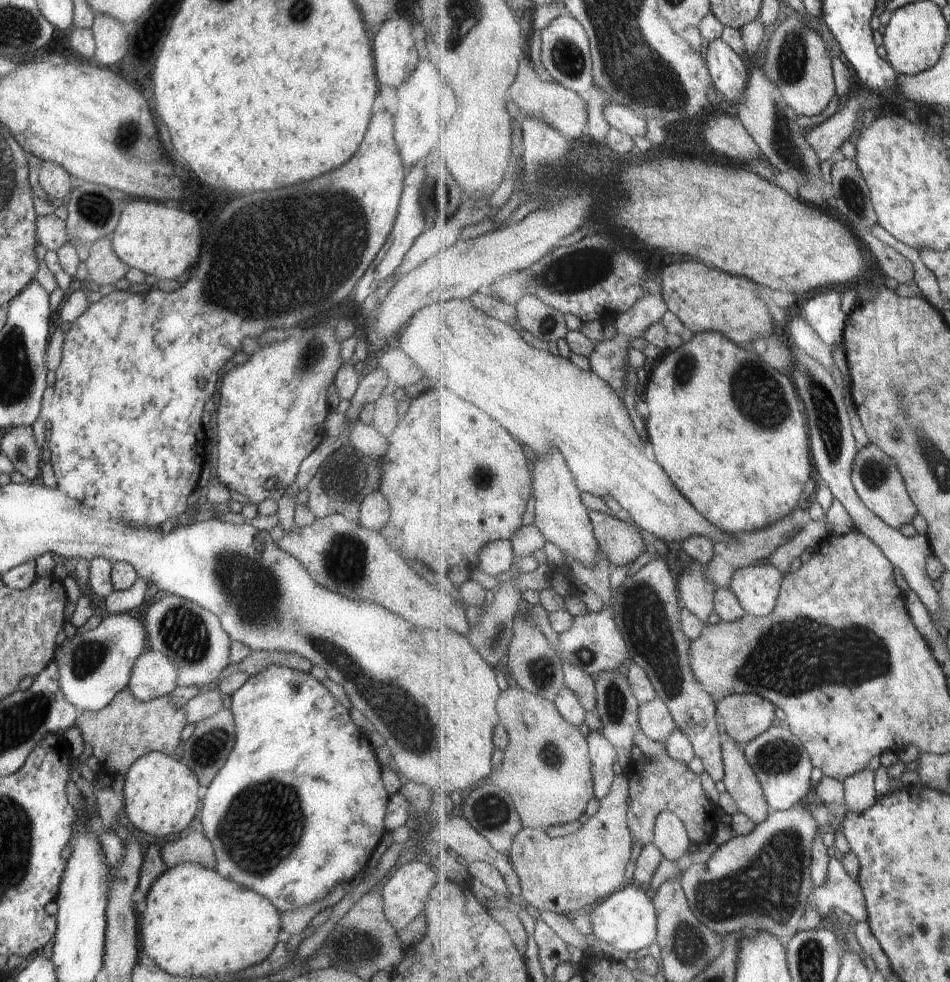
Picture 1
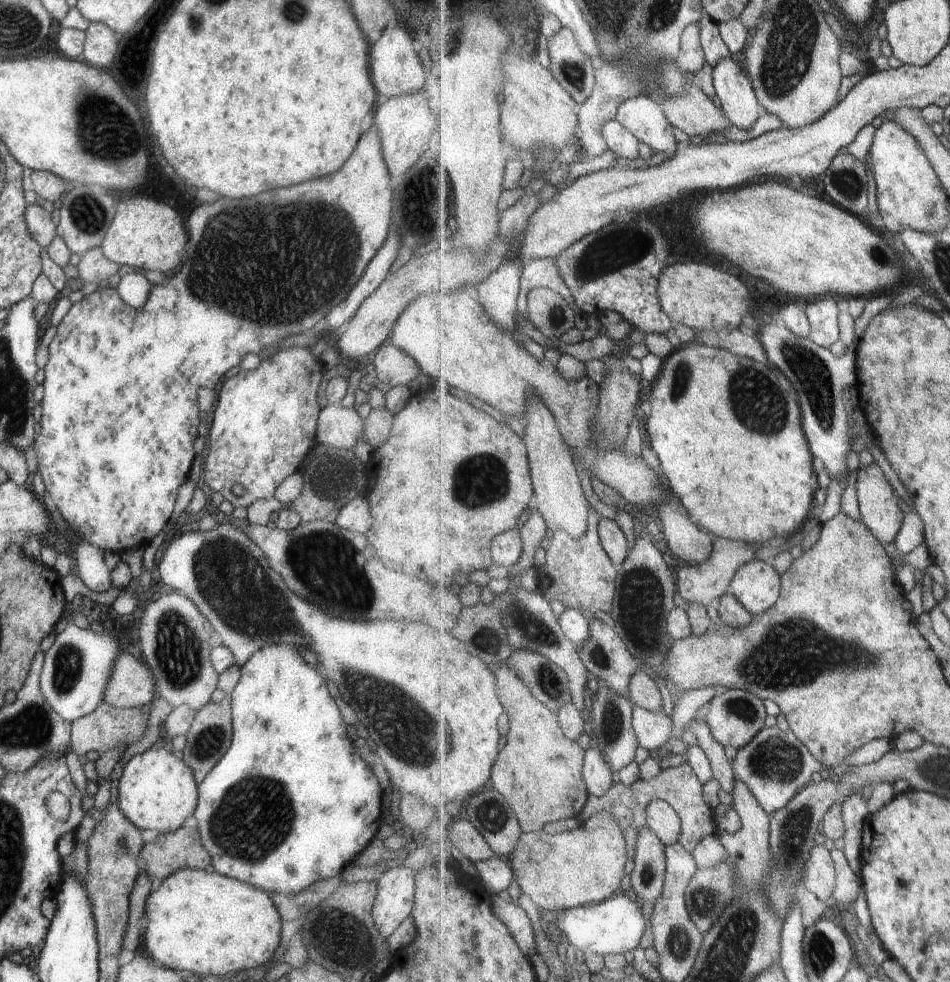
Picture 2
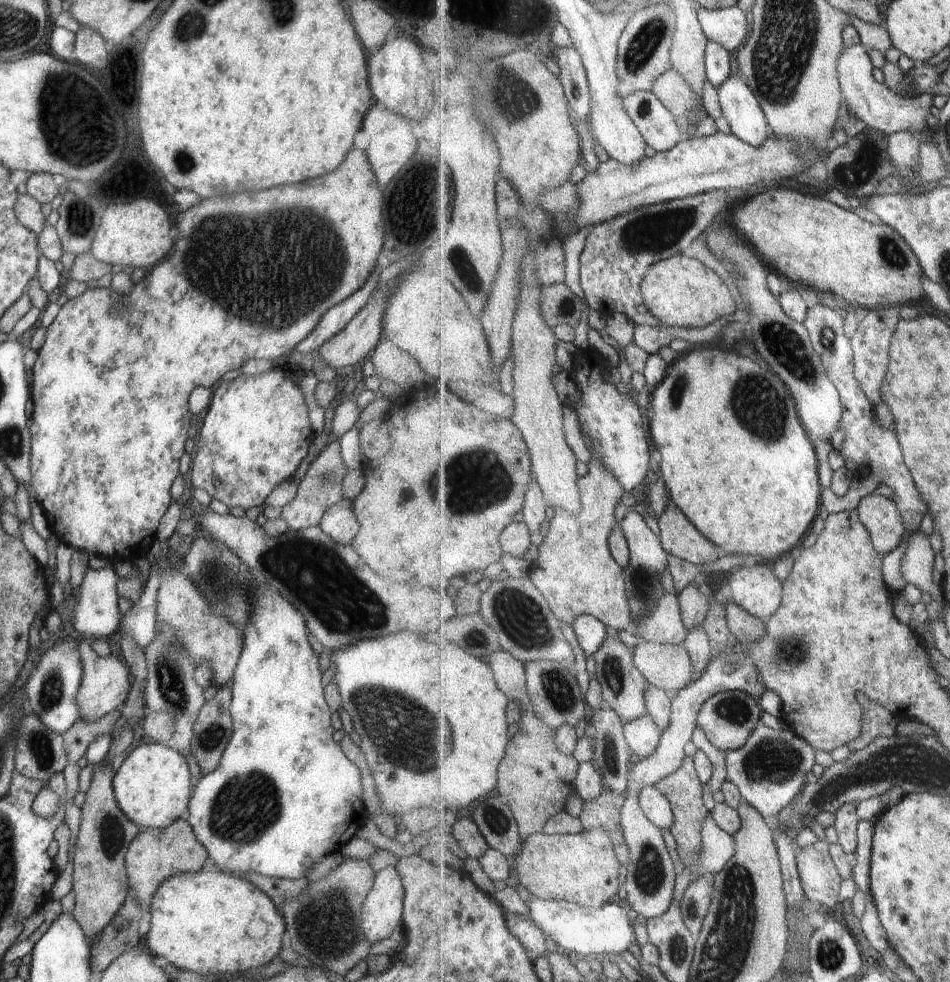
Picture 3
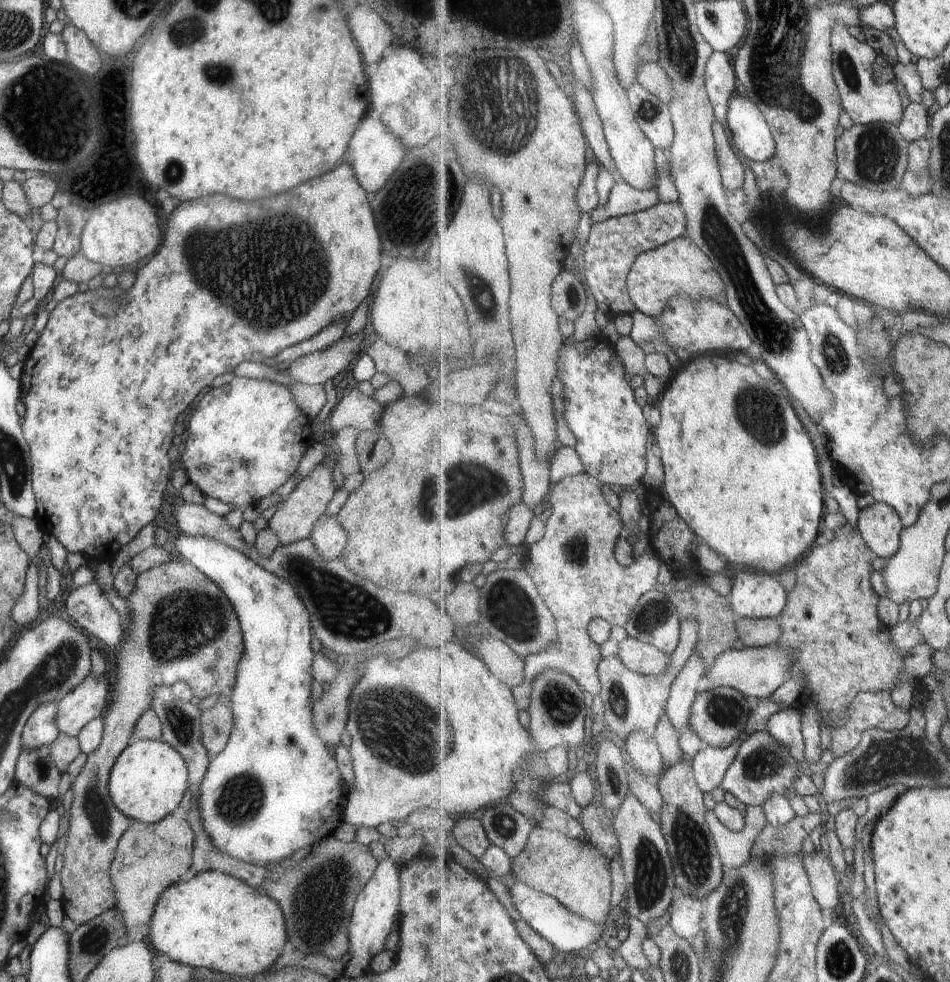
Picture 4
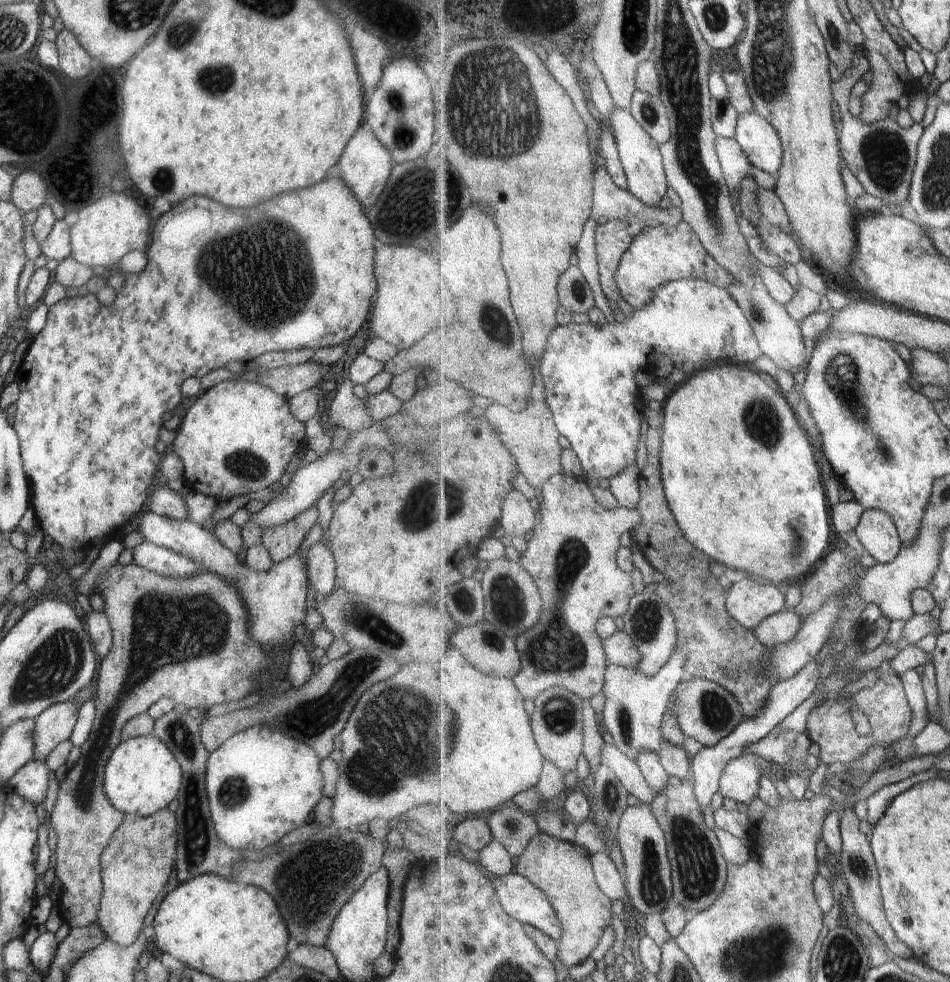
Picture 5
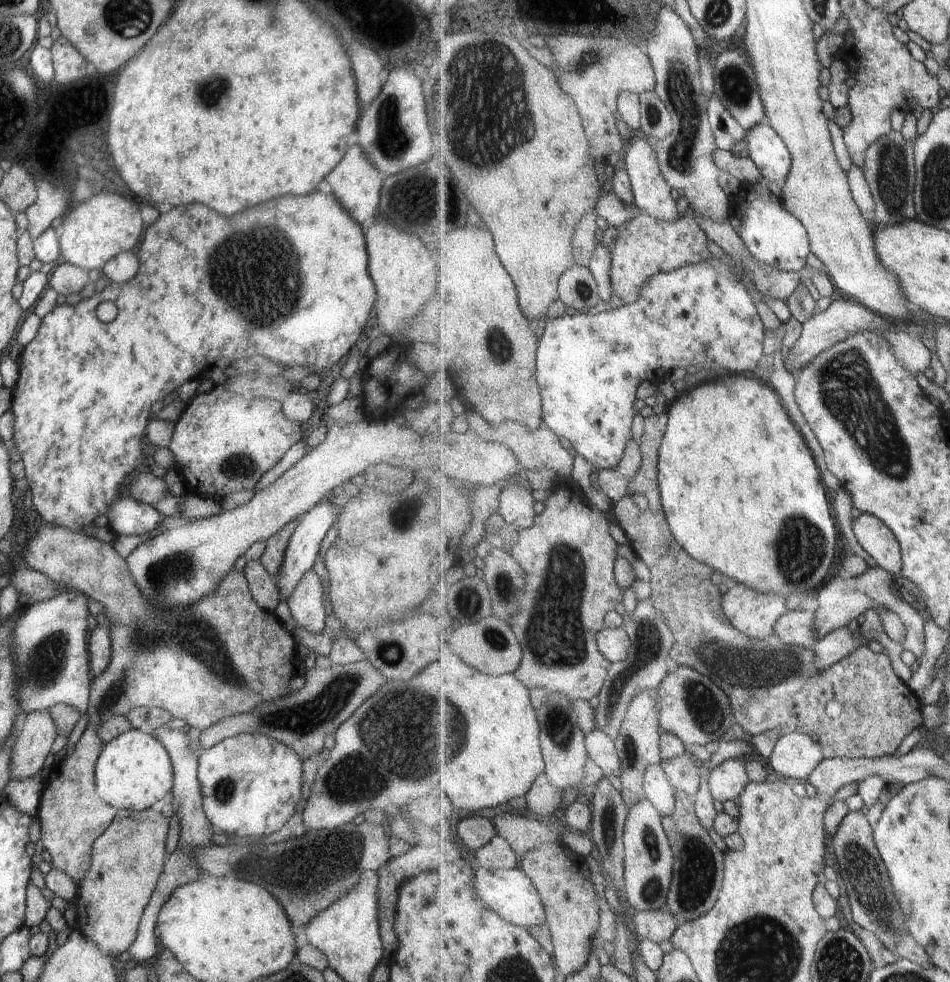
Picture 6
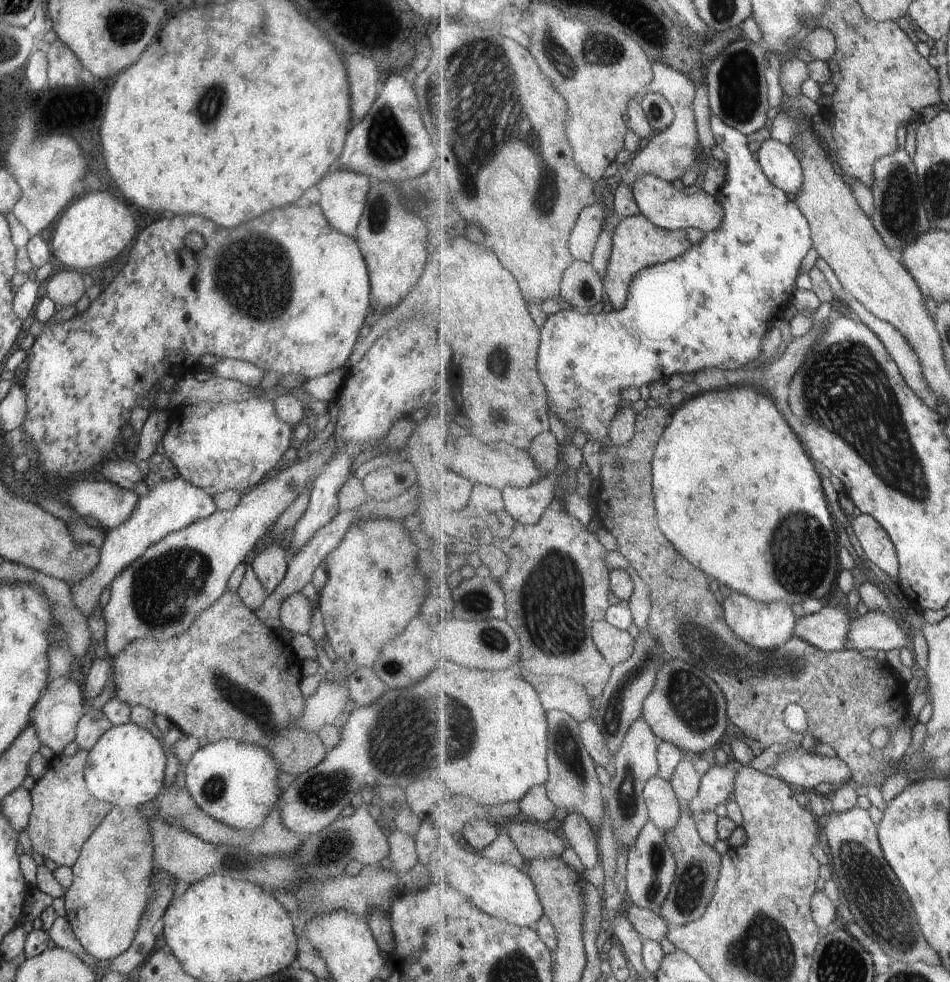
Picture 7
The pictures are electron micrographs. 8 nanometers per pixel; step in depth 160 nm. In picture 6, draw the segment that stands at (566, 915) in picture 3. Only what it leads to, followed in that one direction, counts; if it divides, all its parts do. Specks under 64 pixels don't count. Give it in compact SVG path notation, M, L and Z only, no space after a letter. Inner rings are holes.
M476 866L476 887L487 904L505 920L530 929L547 924L546 908L534 881L521 869L488 869Z

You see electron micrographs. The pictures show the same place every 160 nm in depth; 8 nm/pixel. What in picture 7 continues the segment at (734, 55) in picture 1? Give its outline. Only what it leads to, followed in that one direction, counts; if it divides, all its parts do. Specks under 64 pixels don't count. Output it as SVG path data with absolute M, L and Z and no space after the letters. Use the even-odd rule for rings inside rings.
M771 136L760 144L757 152L760 167L776 187L791 194L797 194L801 190L804 170L791 146Z

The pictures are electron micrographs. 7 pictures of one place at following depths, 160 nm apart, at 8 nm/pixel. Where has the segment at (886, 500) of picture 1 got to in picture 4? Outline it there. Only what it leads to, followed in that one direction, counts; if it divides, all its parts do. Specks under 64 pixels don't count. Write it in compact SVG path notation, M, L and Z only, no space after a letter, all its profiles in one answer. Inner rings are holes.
M876 502L860 509L858 529L875 556L889 561L902 547L902 517L889 503Z

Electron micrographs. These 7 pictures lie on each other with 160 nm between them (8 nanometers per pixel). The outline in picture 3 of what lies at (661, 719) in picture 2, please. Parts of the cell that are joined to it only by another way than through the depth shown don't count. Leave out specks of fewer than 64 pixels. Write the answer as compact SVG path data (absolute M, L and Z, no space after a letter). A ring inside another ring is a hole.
M649 715L640 716L625 724L627 740L634 754L641 759L651 756L657 750L663 733Z

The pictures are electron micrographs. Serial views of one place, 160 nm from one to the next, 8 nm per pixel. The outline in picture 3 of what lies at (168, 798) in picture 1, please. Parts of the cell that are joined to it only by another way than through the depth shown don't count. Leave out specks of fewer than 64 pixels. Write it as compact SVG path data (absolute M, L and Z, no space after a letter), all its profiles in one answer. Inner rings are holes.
M161 743L141 744L129 752L128 756L121 762L112 778L112 789L118 807L132 823L154 829L165 829L174 820L179 819L179 815L183 811L188 810L190 780L191 775L189 775L187 763L175 748Z

